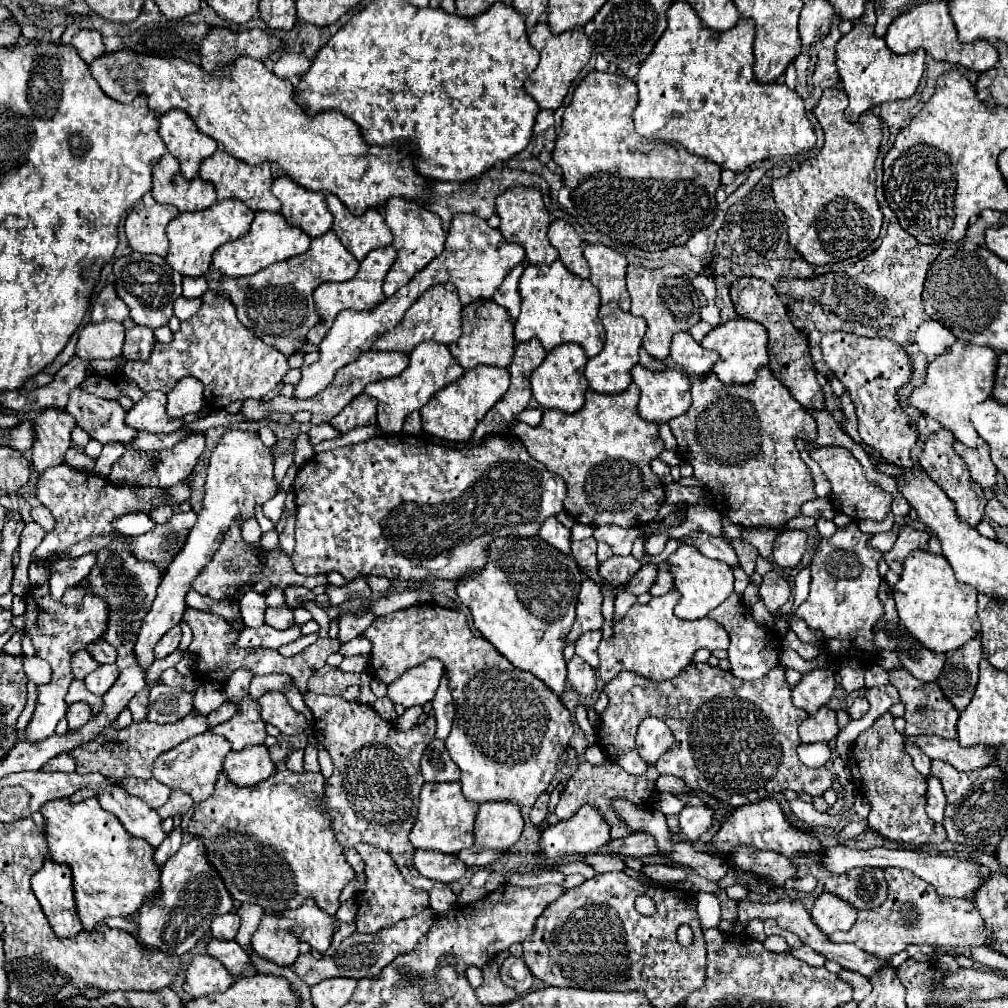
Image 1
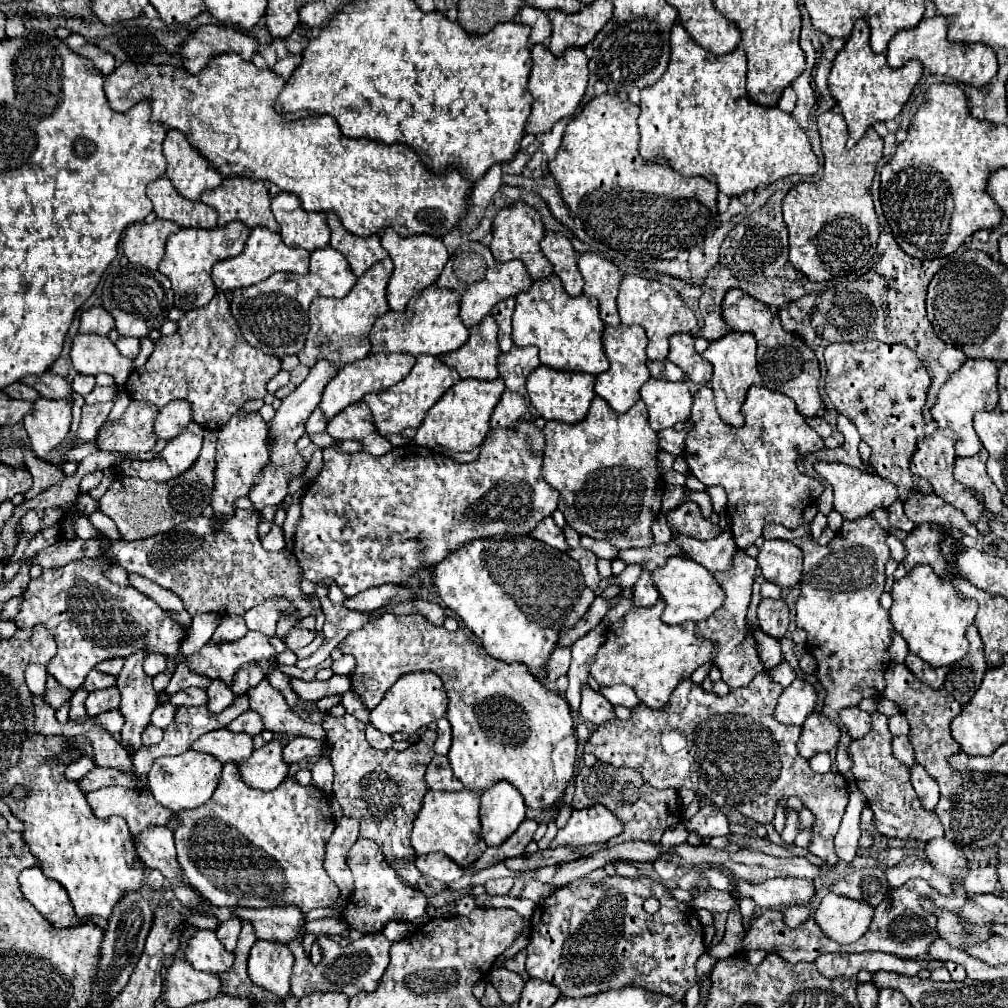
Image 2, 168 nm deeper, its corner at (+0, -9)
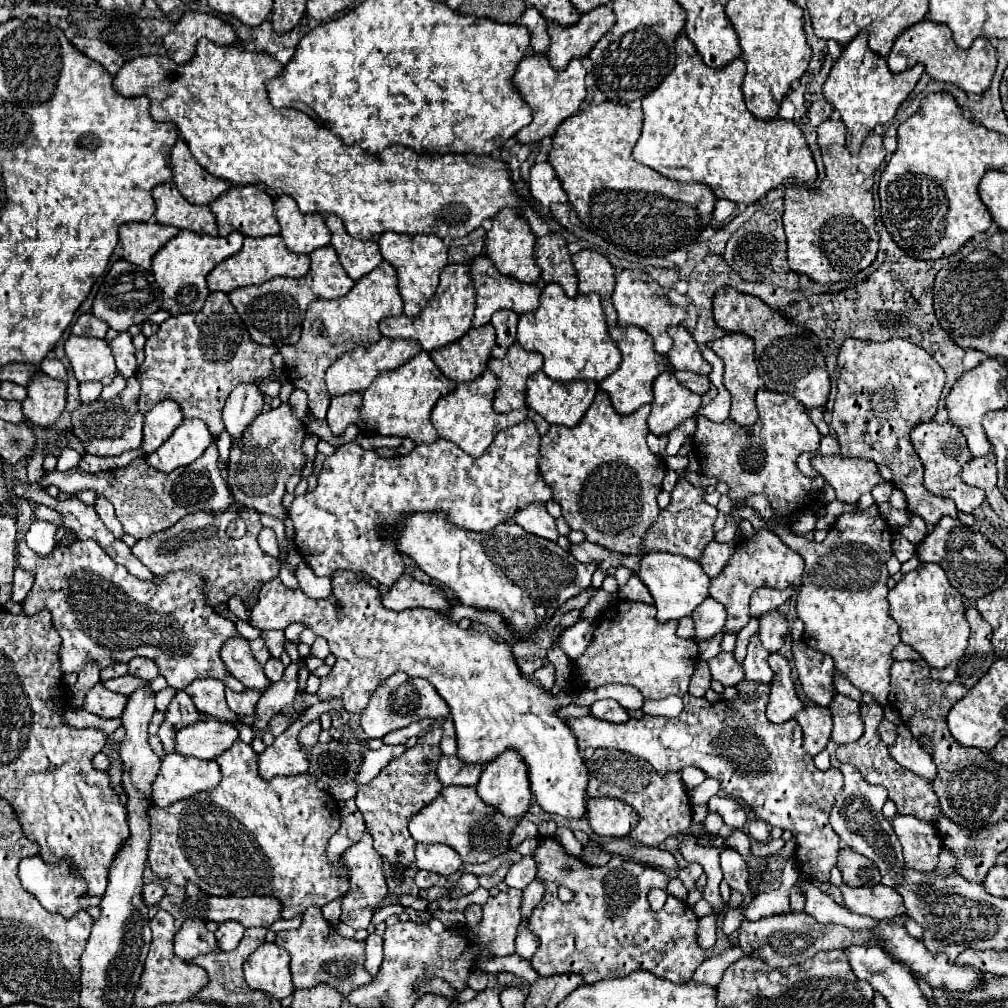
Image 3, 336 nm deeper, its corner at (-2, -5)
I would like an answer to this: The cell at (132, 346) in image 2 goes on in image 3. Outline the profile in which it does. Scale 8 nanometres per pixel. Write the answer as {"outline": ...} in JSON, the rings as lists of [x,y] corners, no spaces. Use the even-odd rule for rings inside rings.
{"outline":[[[118,333],[118,337],[108,341],[108,345],[114,353],[118,373],[124,377],[132,377],[136,373],[136,357],[134,357],[132,337],[128,333]]]}

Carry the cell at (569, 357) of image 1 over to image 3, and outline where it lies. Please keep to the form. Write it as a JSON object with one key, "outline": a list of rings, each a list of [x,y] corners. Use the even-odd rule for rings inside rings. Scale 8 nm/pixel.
{"outline":[[[538,371],[536,375],[530,375],[526,381],[526,405],[534,413],[542,415],[550,425],[576,427],[584,413],[588,411],[596,391],[598,391],[596,383],[556,383],[548,379],[542,371]]]}

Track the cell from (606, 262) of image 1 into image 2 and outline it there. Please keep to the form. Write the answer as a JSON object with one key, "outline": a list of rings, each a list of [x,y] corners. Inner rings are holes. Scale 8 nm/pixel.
{"outline":[[[584,253],[578,259],[578,269],[584,277],[584,293],[596,297],[600,303],[602,321],[606,325],[618,327],[620,317],[616,309],[616,295],[618,295],[618,285],[622,281],[620,269],[614,263],[594,253]]]}

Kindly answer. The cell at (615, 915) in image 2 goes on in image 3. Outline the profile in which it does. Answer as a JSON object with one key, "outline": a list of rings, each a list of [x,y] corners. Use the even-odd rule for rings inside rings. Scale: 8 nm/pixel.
{"outline":[[[538,835],[536,839],[536,879],[546,885],[546,891],[528,919],[528,929],[540,939],[532,967],[542,977],[578,973],[586,983],[598,983],[602,979],[626,977],[634,971],[650,971],[672,983],[692,979],[696,967],[706,959],[704,949],[696,943],[698,917],[686,903],[672,895],[668,895],[660,911],[652,911],[648,903],[648,891],[652,887],[666,889],[670,881],[666,873],[618,855],[602,867],[590,867],[582,859],[568,855],[556,837]],[[564,865],[572,867],[572,871],[562,871]],[[560,885],[572,887],[576,893],[570,903],[558,899],[556,891]]]}

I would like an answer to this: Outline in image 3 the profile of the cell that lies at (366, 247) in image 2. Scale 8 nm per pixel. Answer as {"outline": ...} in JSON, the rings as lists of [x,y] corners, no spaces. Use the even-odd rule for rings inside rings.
{"outline":[[[328,215],[326,225],[332,233],[332,247],[338,253],[338,261],[354,281],[358,281],[366,273],[370,273],[378,263],[382,263],[382,255],[376,241],[370,239],[370,243],[366,243],[366,241],[354,239],[344,229],[342,219],[336,215]]]}

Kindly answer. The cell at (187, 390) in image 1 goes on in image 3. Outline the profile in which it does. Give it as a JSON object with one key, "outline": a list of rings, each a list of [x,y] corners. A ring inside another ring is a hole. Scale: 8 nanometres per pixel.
{"outline":[[[166,399],[154,405],[154,409],[144,415],[144,441],[140,445],[140,451],[144,455],[154,453],[182,423],[182,419],[184,417],[180,415],[180,407],[176,407],[176,403]]]}

